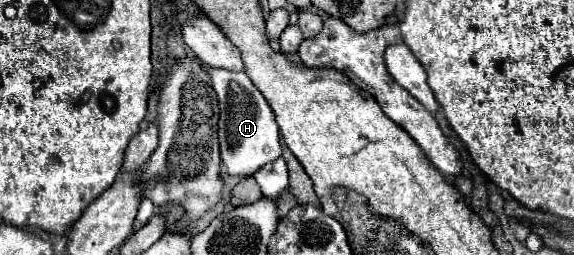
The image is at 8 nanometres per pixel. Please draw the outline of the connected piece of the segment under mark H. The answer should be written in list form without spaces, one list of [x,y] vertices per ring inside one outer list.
[[[204,63],[200,65],[210,75],[212,87],[218,95],[218,107],[220,107],[218,139],[220,139],[222,163],[230,175],[250,177],[264,163],[272,163],[272,159],[278,159],[282,153],[280,131],[274,121],[274,111],[270,109],[264,95],[256,89],[256,85],[250,81],[250,77],[244,71],[234,73],[226,69],[214,69]]]

